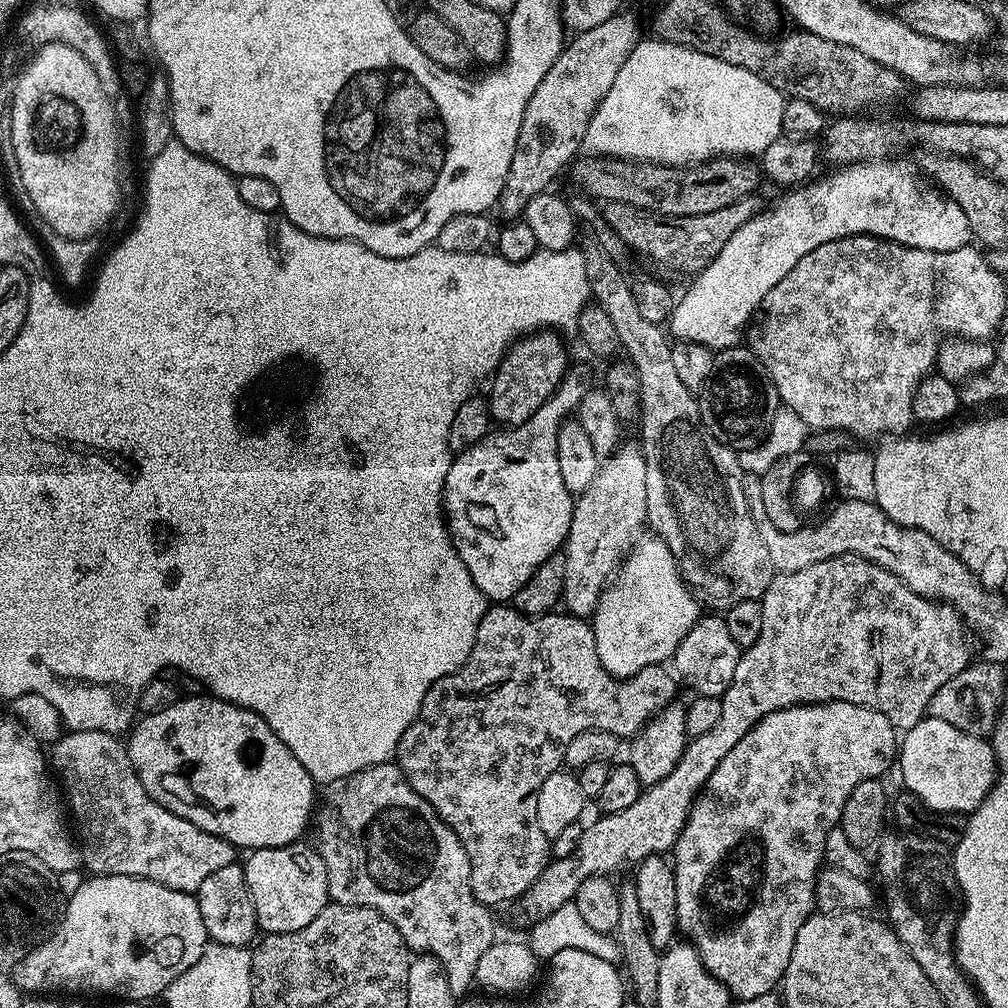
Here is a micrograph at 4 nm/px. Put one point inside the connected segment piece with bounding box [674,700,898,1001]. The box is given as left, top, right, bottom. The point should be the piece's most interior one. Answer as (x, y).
(746, 862)

